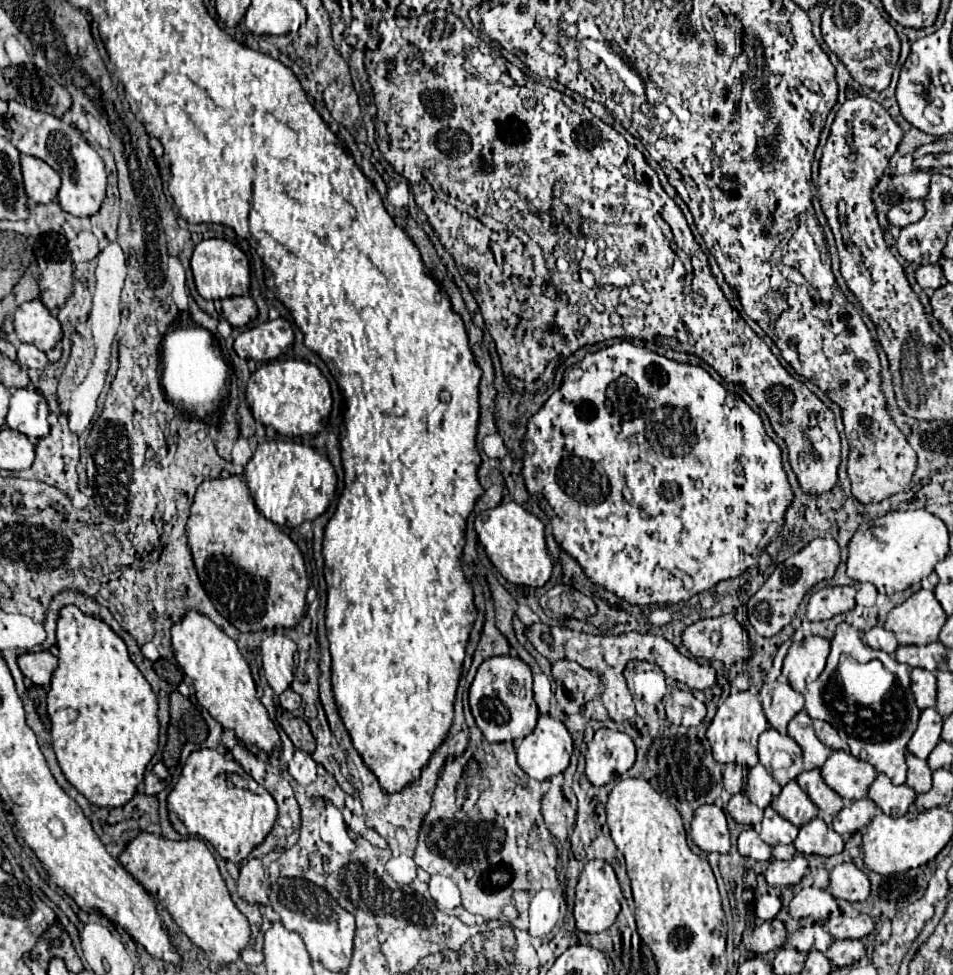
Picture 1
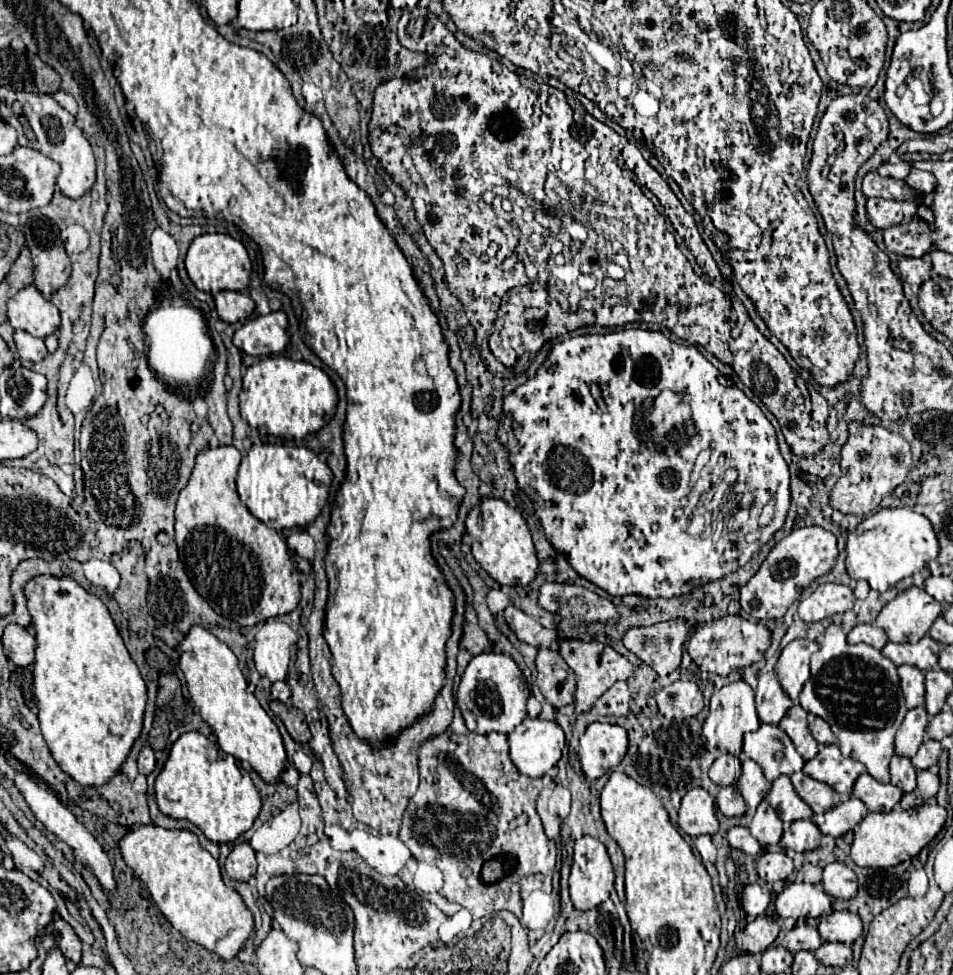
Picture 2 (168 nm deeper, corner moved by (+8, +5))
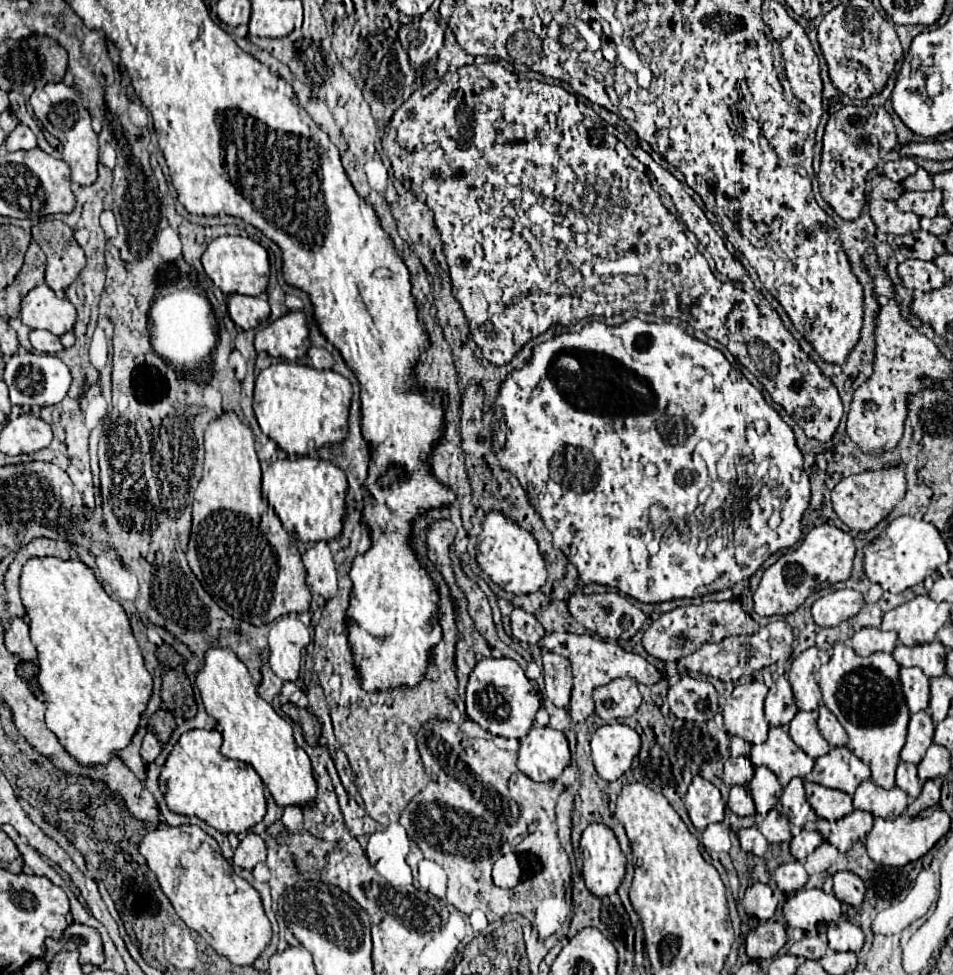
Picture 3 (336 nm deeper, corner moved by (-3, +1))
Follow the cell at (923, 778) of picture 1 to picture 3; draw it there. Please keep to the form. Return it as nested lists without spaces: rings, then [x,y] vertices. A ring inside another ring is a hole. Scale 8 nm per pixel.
[[[900,761],[898,769],[896,769],[896,787],[900,787],[908,799],[916,799],[920,795],[920,779],[916,775],[916,765],[914,763],[906,763],[906,761]]]

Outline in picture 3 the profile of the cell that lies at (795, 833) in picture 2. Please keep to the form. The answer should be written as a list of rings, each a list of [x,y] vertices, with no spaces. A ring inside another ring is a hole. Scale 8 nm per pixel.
[[[803,829],[798,835],[793,836],[790,842],[790,852],[796,860],[805,862],[806,856],[812,853],[822,843],[818,831]]]

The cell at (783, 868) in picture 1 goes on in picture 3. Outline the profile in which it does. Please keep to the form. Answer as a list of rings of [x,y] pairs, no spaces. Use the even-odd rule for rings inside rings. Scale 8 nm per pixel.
[[[792,861],[792,863],[780,865],[776,869],[776,873],[774,873],[774,879],[776,879],[776,885],[778,885],[780,891],[792,893],[792,891],[798,891],[798,889],[802,889],[806,885],[808,873],[804,871],[800,861]]]

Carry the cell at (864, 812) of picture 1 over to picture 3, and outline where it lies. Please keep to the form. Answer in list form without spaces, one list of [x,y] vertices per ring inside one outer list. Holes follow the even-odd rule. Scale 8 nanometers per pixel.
[[[852,811],[850,815],[829,822],[818,819],[817,830],[830,845],[834,845],[840,853],[846,853],[856,841],[860,841],[872,829],[874,817],[868,811]]]

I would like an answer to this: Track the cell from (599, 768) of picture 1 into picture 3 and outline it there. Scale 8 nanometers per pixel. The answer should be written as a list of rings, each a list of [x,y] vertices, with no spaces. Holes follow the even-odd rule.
[[[622,723],[604,725],[592,735],[592,759],[604,781],[616,781],[640,751],[640,735]]]

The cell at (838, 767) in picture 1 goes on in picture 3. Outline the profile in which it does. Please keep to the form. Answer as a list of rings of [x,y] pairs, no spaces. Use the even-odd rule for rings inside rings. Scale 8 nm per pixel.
[[[832,747],[826,755],[816,759],[814,769],[804,779],[852,795],[868,777],[868,765],[864,765],[848,747]]]

